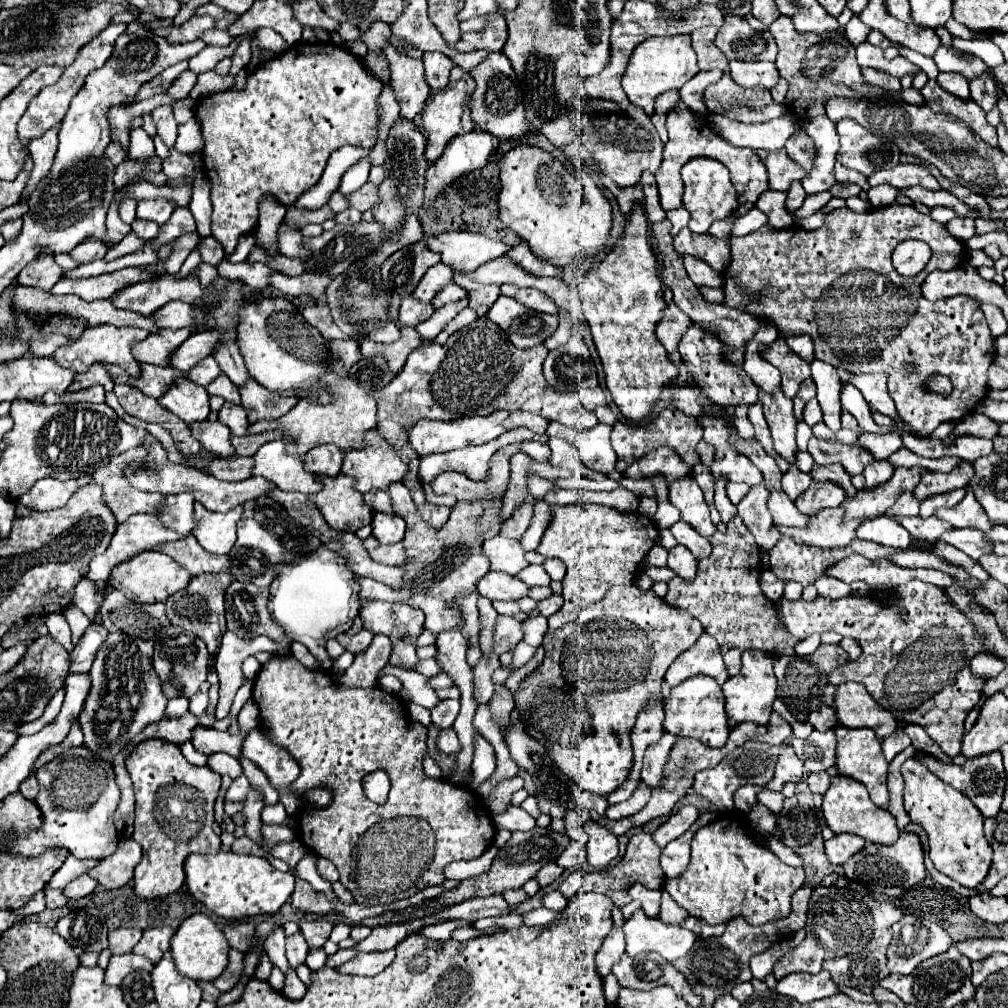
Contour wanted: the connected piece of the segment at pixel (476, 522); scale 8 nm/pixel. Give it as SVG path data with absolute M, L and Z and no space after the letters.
M391 484L389 496L393 500L393 510L407 522L403 544L411 560L405 564L407 568L405 586L399 590L379 588L379 582L373 582L369 578L359 578L361 598L405 602L409 606L421 608L425 612L425 630L433 632L435 636L441 634L445 628L457 628L459 614L449 612L449 604L445 604L445 600L457 596L457 592L469 592L469 588L475 588L477 580L489 572L489 560L485 560L481 544L485 542L485 538L497 536L505 522L501 518L503 496L495 500L467 500L467 502L459 500L453 506L453 512L445 522L445 526L439 530L429 526L421 518L409 490L403 484Z

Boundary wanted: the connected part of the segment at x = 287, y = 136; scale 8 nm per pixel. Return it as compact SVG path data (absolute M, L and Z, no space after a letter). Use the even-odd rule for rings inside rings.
M309 42L293 46L283 52L281 58L273 58L261 64L259 70L247 76L243 90L229 88L225 92L213 92L211 96L199 100L195 118L201 124L205 140L201 156L203 172L211 182L211 230L213 238L221 242L227 256L235 250L237 240L243 234L255 230L259 218L259 202L263 196L273 196L277 202L289 206L293 200L297 200L297 196L301 196L301 192L313 188L319 182L331 152L345 144L375 146L377 126L381 120L377 96L381 90L383 84L373 78L361 60L351 52L335 44Z

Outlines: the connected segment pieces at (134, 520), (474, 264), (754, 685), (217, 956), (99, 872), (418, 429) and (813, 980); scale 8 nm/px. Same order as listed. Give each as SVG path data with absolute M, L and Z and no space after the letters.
M145 514L131 516L131 520L127 520L125 524L117 524L117 532L113 534L113 540L111 540L109 548L107 548L103 554L99 554L99 556L95 556L95 558L91 560L89 572L87 572L85 578L89 578L89 580L105 580L105 578L109 578L109 572L111 572L117 564L121 564L121 562L125 562L125 560L131 560L133 556L137 556L137 554L141 554L141 552L157 550L157 548L161 548L163 544L177 542L177 540L181 540L181 538L185 538L185 536L181 536L179 532L175 532L175 530L163 526L163 522L161 522L157 516L145 516Z
M447 232L429 236L427 244L433 252L441 254L441 262L455 272L475 272L485 262L501 258L511 250L511 246L501 240L473 232Z
M745 652L743 654L743 668L737 676L731 676L723 684L725 694L725 712L731 724L739 722L755 722L755 724L769 724L771 718L771 704L777 698L777 678L773 674L773 660L765 652Z
M193 914L177 928L171 944L171 954L177 964L177 970L183 976L191 976L193 980L215 980L229 964L227 938L223 936L221 928L205 914Z
M123 838L119 842L119 854L113 854L89 872L98 884L113 890L125 886L133 878L133 870L141 860L141 846L133 838Z
M499 410L489 416L471 416L471 418L461 418L461 420L451 420L451 422L419 420L409 432L409 442L421 458L427 454L435 454L435 452L449 452L455 448L465 448L469 444L481 446L481 444L487 444L507 432L507 428L503 428L503 420L507 420L507 418L509 418L509 412Z
M821 970L819 974L793 974L785 976L785 980L777 982L775 988L779 994L789 996L801 1004L829 998L839 992L839 986L831 980L827 970Z

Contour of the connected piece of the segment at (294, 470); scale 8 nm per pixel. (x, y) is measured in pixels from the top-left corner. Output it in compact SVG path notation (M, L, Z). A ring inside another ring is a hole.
M283 440L263 444L253 458L253 476L263 476L275 482L281 490L295 490L305 494L315 494L321 490L317 478L305 470L303 458L289 454Z

